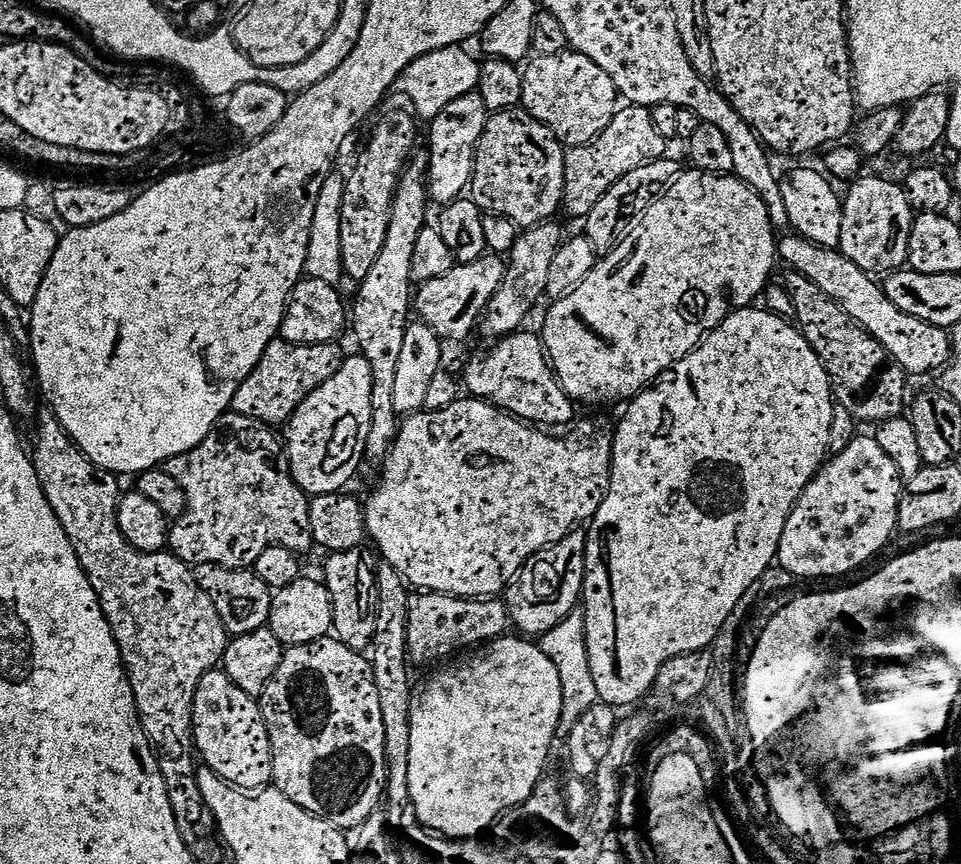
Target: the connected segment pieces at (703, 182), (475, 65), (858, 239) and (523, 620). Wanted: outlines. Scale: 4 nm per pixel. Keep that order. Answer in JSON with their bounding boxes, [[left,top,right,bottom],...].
[[542,171,778,402],[395,45,481,122],[839,174,914,278],[506,528,587,638]]

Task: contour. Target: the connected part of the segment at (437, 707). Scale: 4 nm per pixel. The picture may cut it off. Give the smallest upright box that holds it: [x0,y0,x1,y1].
[410,635,563,839]

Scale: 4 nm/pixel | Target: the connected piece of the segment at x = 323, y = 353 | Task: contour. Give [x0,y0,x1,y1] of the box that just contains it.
[232,338,342,426]

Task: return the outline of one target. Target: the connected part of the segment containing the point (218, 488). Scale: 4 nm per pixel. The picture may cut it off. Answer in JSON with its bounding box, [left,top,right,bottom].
[178,426,313,570]

